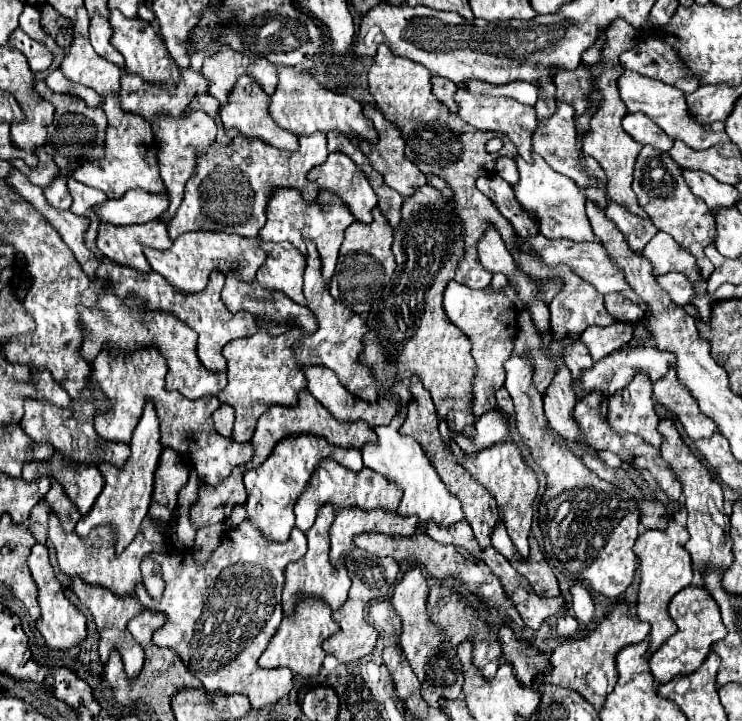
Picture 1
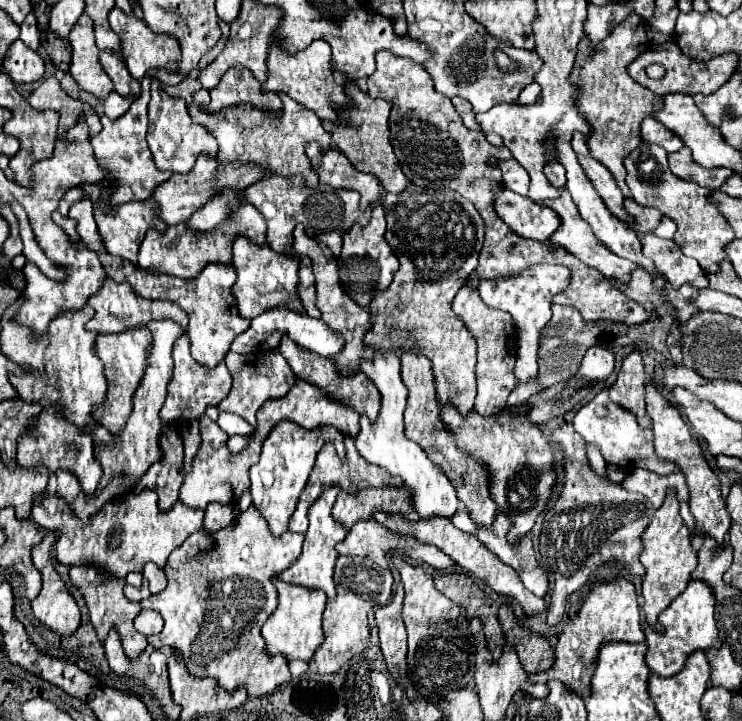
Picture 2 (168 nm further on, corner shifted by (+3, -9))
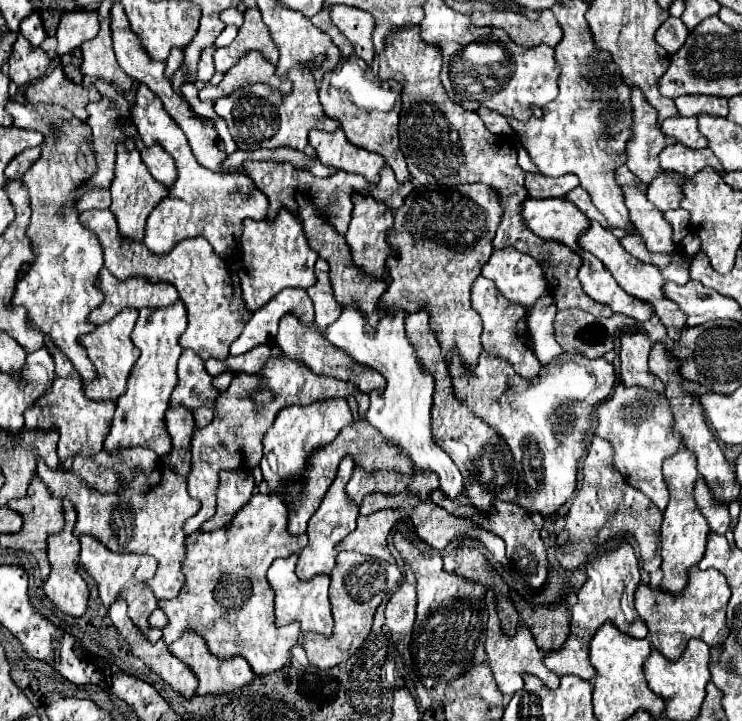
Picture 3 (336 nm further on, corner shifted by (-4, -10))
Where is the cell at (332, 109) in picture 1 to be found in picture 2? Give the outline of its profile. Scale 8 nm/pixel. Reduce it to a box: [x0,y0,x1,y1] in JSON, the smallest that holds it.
[262,40,352,122]

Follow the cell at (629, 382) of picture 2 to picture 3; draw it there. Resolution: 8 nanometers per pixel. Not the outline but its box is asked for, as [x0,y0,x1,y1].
[619,331,665,393]

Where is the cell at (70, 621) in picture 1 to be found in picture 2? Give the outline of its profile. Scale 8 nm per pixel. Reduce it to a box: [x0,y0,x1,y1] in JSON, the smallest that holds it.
[32,534,80,636]

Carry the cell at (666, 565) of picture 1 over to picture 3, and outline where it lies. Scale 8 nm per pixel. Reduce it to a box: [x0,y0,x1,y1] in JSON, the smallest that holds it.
[661,447,709,595]

